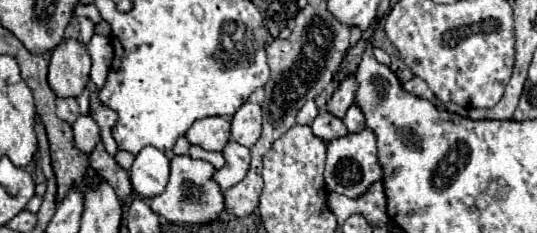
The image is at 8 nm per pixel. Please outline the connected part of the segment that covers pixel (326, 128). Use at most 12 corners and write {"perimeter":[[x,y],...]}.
{"perimeter":[[320,114],[312,132],[326,144],[348,134],[344,122]]}

